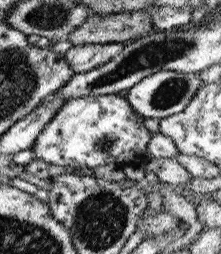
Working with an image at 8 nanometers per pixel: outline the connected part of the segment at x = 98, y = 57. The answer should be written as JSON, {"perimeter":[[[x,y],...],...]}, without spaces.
{"perimeter":[[[124,43],[73,45],[63,56],[76,75],[95,70],[112,61],[112,58],[120,55],[124,46]]]}

